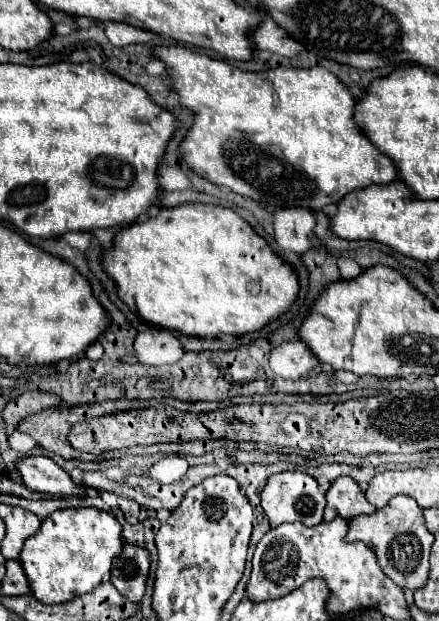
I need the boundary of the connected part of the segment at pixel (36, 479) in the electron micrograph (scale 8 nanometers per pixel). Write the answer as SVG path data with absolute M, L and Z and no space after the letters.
M26 456L16 464L16 470L22 482L38 492L60 494L60 496L78 496L84 492L82 486L76 486L72 478L50 458L46 456Z

